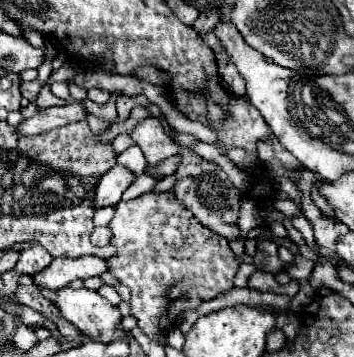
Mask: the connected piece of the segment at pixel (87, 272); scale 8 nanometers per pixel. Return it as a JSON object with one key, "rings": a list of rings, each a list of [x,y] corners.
{"rings":[[[81,256],[81,258],[55,258],[45,270],[33,276],[33,282],[39,290],[59,290],[67,286],[71,280],[85,280],[89,276],[101,276],[109,272],[107,262],[97,256]]]}

